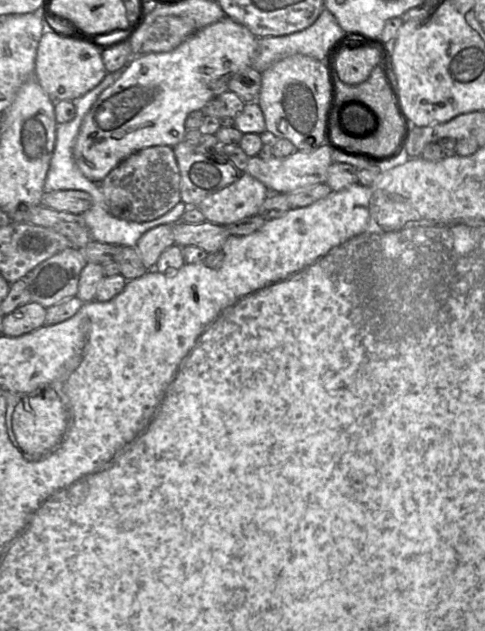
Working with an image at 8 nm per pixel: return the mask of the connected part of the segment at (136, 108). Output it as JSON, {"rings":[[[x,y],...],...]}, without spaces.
{"rings":[[[225,16],[196,31],[172,51],[147,53],[134,58],[120,78],[99,95],[82,121],[73,149],[79,170],[100,185],[109,172],[131,154],[151,146],[174,147],[182,142],[188,114],[201,110],[211,99],[229,90],[230,78],[252,67],[256,49],[257,37],[247,27]]]}

